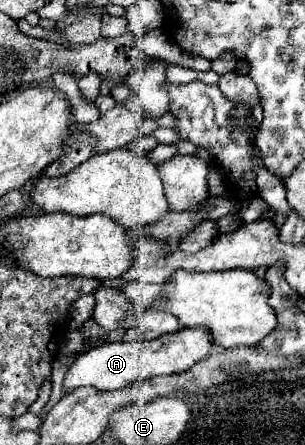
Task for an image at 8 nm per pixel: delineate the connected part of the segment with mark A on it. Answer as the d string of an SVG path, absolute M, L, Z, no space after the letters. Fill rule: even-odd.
M203 326L181 328L173 334L163 334L153 340L139 340L139 342L117 342L117 344L103 344L87 350L85 354L77 356L73 366L69 368L63 390L69 392L81 386L93 386L97 390L119 390L133 382L155 378L155 376L169 376L189 370L201 358L207 358L213 350L213 336L203 330Z

